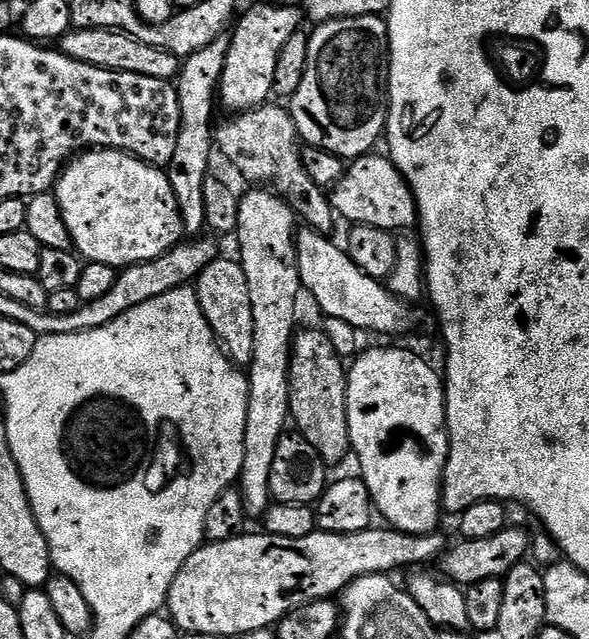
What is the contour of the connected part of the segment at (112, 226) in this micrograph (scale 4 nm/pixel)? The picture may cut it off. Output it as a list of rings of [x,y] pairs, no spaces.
[[[91,149],[72,158],[61,171],[55,186],[63,221],[73,240],[73,249],[86,262],[103,263],[112,269],[122,270],[127,265],[138,265],[163,255],[183,237],[181,212],[171,191],[168,172],[122,153],[119,149]]]

